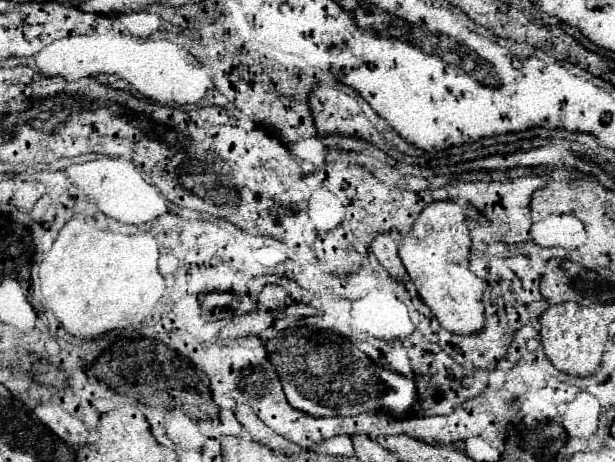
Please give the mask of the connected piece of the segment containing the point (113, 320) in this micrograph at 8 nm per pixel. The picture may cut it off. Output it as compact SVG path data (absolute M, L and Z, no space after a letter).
M72 217L62 227L54 247L46 253L40 267L44 303L60 319L64 329L76 337L94 337L110 329L122 329L130 323L140 323L166 293L164 279L158 271L156 261L158 249L154 235L100 231L92 221L84 217Z

